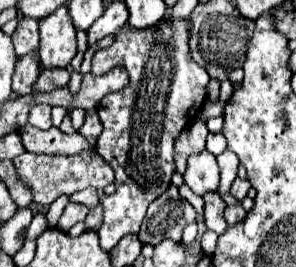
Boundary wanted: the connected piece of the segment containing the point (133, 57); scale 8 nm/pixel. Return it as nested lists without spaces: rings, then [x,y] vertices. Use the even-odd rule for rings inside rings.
[[[164,16],[158,22],[156,32],[130,30],[130,26],[124,26],[116,30],[114,42],[106,48],[106,52],[102,48],[92,56],[94,76],[120,66],[120,68],[126,68],[128,78],[130,78],[130,82],[122,90],[106,94],[98,104],[98,114],[100,114],[104,130],[96,140],[96,152],[104,158],[106,164],[110,164],[110,168],[114,170],[114,178],[116,178],[114,180],[116,192],[112,196],[102,198],[104,224],[98,230],[98,234],[100,234],[100,244],[106,250],[112,250],[126,234],[136,234],[140,230],[148,204],[154,202],[162,192],[166,192],[166,188],[170,186],[170,178],[176,172],[174,140],[184,130],[184,126],[188,126],[196,118],[198,110],[204,106],[206,86],[210,82],[210,76],[190,56],[190,46],[188,46],[190,26],[192,26],[190,18],[170,20],[170,16]]]

